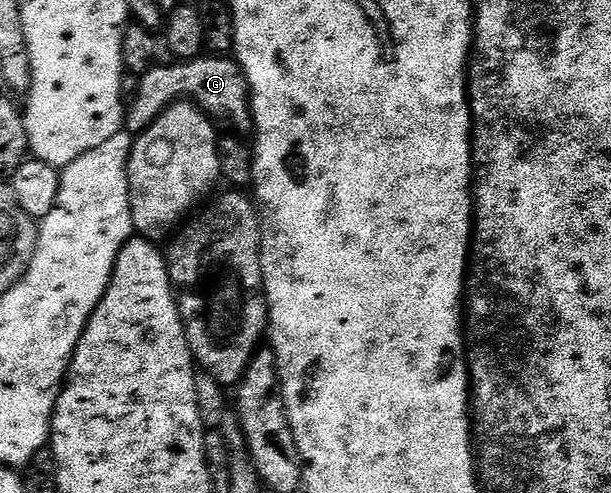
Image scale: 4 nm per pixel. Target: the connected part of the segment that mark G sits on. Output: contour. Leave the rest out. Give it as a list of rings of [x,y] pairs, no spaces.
[[[200,56],[172,61],[172,66],[156,64],[138,79],[135,99],[130,99],[125,110],[125,130],[132,136],[143,133],[167,111],[168,106],[180,100],[190,100],[216,123],[228,122],[232,131],[250,131],[251,91],[247,89],[247,77],[238,62],[231,56]]]

